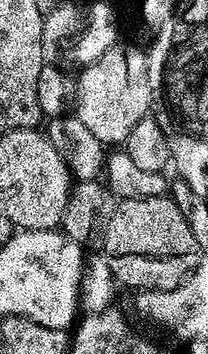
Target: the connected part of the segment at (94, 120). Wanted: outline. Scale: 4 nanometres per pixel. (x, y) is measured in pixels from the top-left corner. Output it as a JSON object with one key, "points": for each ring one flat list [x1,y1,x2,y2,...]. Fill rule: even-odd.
{"points":[[113,44,94,64,80,69,77,81,75,115,99,142,106,146,124,145,127,134,143,117,150,115,151,82,147,78,147,56,133,44]]}

